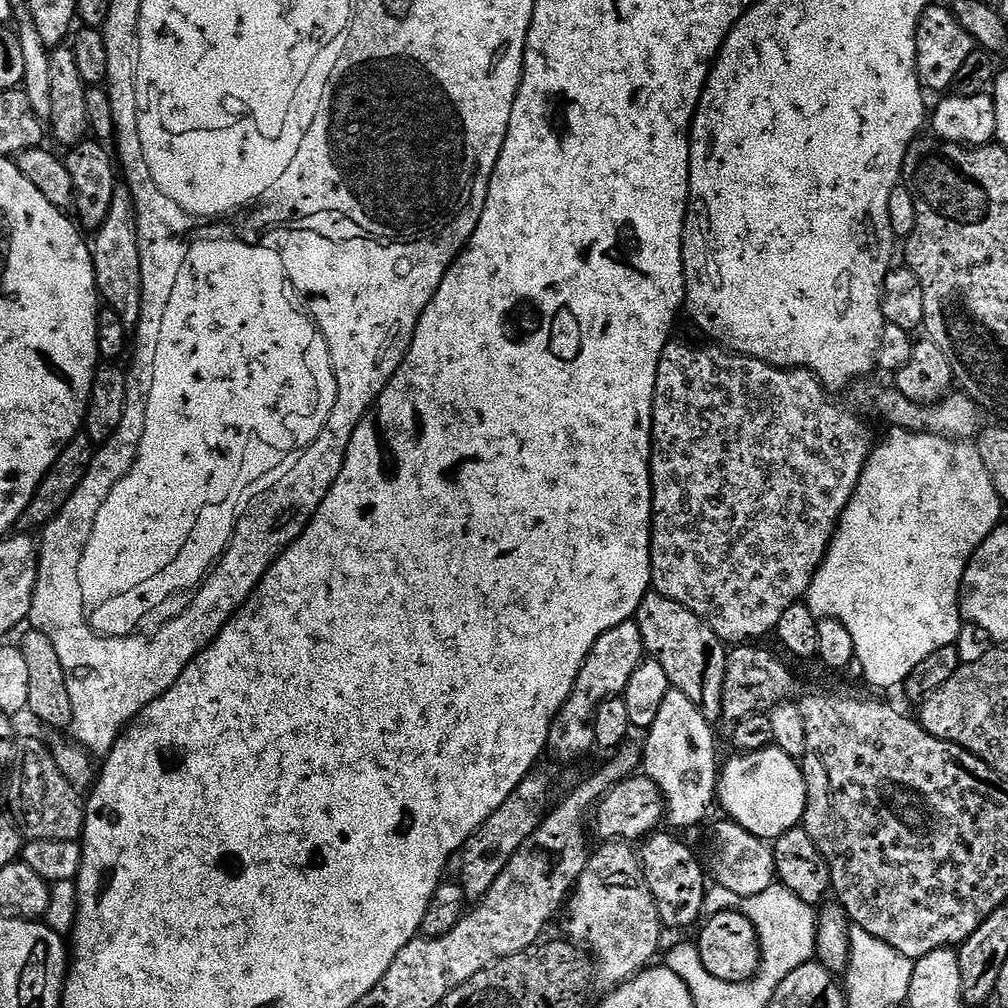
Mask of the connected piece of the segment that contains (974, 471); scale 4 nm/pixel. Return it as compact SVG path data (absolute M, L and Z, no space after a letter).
M893 427L891 431L892 433L888 436L888 445L877 443L868 454L868 461L864 463L856 489L852 497L848 499L848 505L844 507L840 520L836 523L836 532L833 533L832 541L828 544L828 552L824 555L824 561L820 563L810 582L806 603L810 614L814 614L817 621L837 620L842 622L842 626L846 626L850 638L854 638L855 663L858 668L860 664L865 678L874 687L899 689L903 685L904 679L910 674L910 670L914 670L914 666L918 666L918 662L930 658L930 654L934 654L934 650L942 650L959 641L960 624L962 625L960 587L964 571L970 558L976 553L976 548L982 546L982 542L986 542L989 534L1001 523L1002 501L994 490L994 484L990 482L990 476L986 474L986 466L982 466L980 451L977 450L975 443L946 440L940 436L932 436L929 432L911 432L908 428Z

